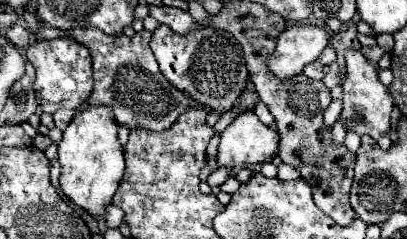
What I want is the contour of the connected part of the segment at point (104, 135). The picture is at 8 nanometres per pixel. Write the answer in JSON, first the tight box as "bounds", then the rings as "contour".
{"bounds":[59,104,125,216],"contour":[[[81,104],[77,108],[75,118],[63,132],[63,140],[59,142],[59,162],[61,162],[61,190],[69,200],[73,200],[77,206],[85,208],[93,216],[103,216],[105,214],[105,204],[111,202],[123,172],[125,172],[125,160],[123,160],[123,150],[119,144],[117,136],[117,122],[113,118],[111,106],[89,106]]]}

